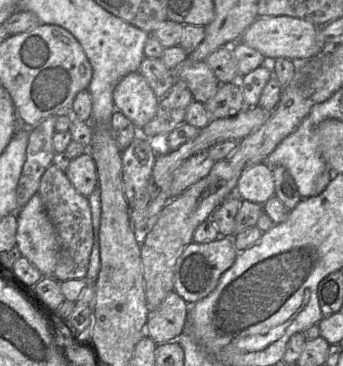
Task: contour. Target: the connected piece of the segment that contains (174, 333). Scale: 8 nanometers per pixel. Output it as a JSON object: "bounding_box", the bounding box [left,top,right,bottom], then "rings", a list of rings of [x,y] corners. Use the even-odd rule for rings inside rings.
{"bounding_box":[146,292,189,344],"rings":[[[170,292],[153,311],[149,311],[146,334],[156,344],[176,341],[186,329],[189,305],[178,293]]]}

